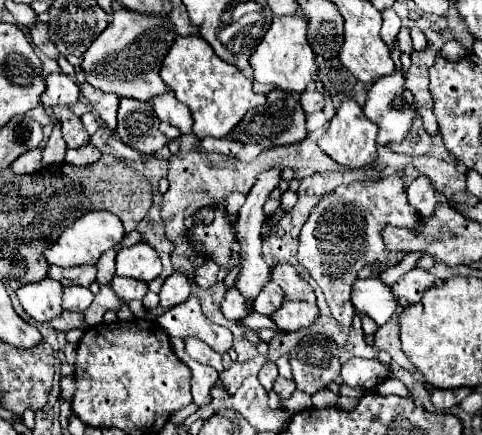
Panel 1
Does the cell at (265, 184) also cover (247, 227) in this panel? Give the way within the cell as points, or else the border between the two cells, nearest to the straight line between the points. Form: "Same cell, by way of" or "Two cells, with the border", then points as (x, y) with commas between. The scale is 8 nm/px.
Same cell, by way of (256, 207)

